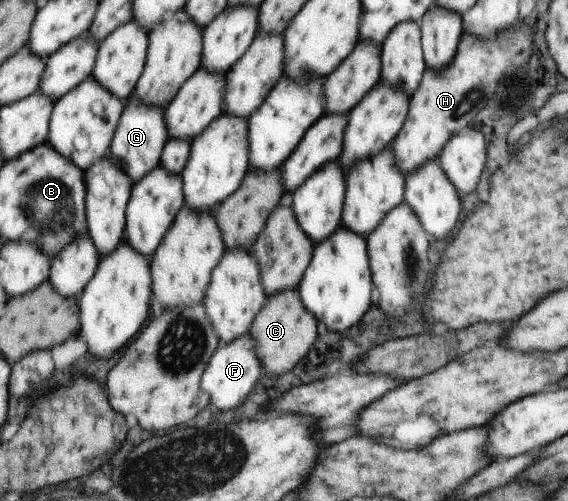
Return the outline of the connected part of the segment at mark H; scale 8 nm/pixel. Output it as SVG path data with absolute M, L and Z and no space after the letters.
M520 20L520 24L504 28L487 38L462 34L452 62L438 72L430 68L424 72L419 88L410 97L411 106L408 107L403 127L391 142L392 156L396 156L396 166L404 172L404 176L414 172L424 162L437 158L448 139L470 126L480 108L496 92L496 84L530 62L530 50L534 44L530 40L530 28L535 29Z

